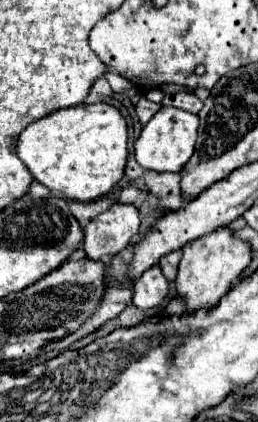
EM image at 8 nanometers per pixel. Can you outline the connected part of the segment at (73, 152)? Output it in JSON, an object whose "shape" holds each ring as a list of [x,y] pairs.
{"shape":[[[78,104],[44,116],[32,122],[18,138],[16,156],[24,162],[34,180],[44,184],[52,192],[62,192],[70,200],[88,202],[102,194],[108,194],[124,176],[128,156],[128,126],[122,114],[110,104]]]}

